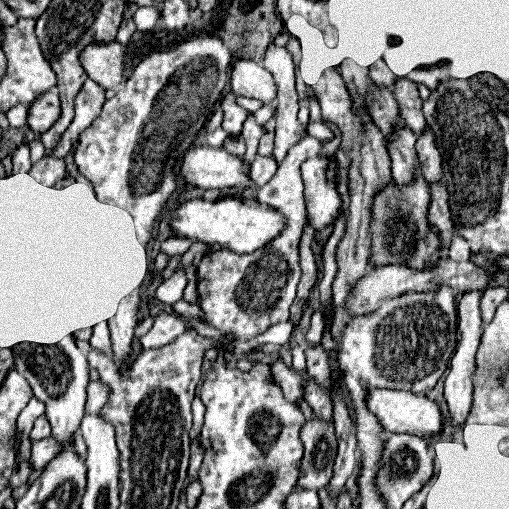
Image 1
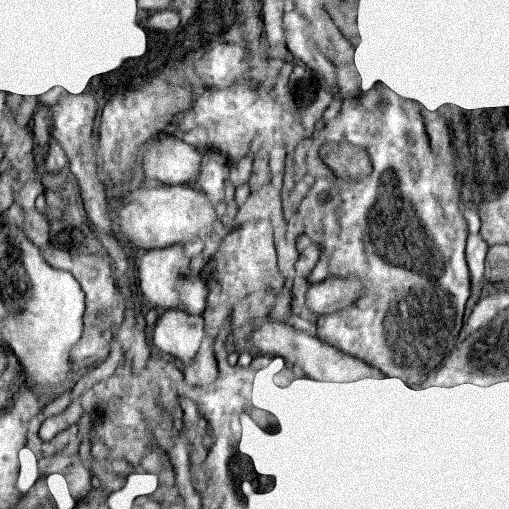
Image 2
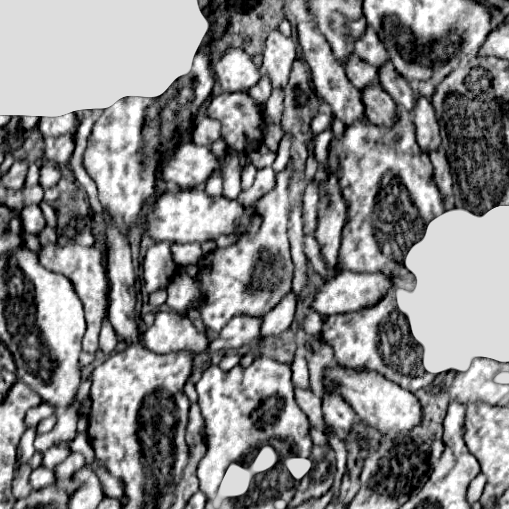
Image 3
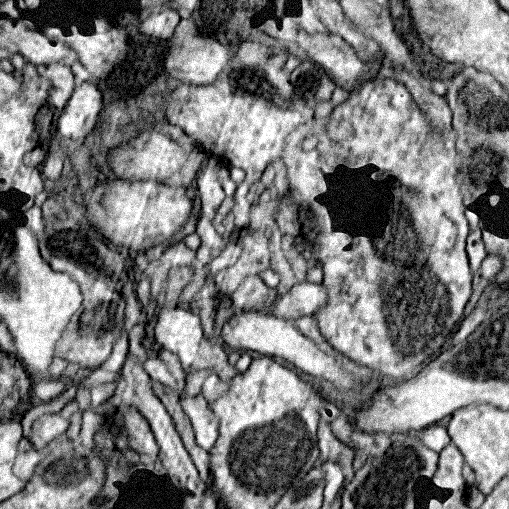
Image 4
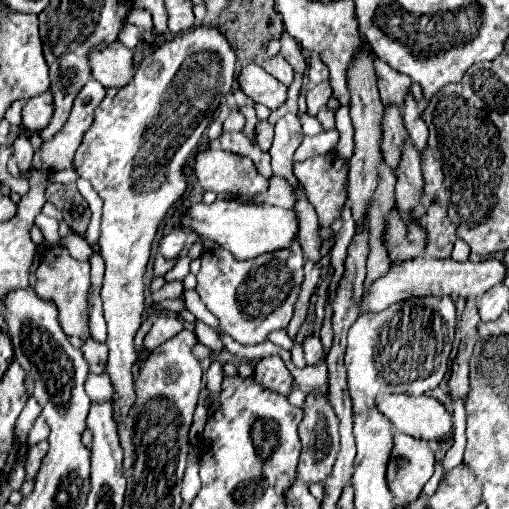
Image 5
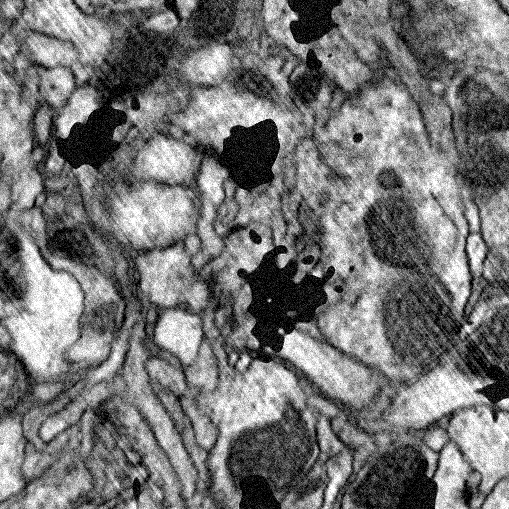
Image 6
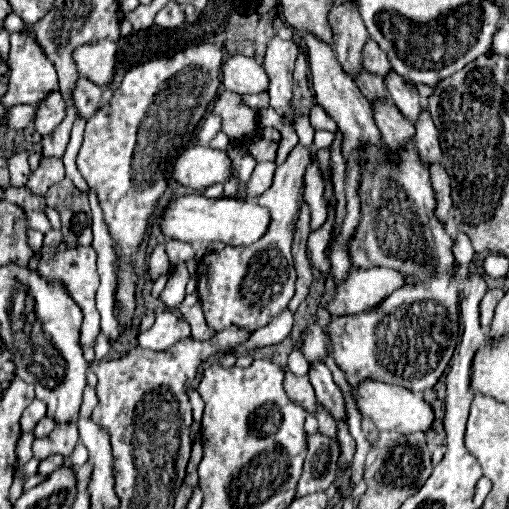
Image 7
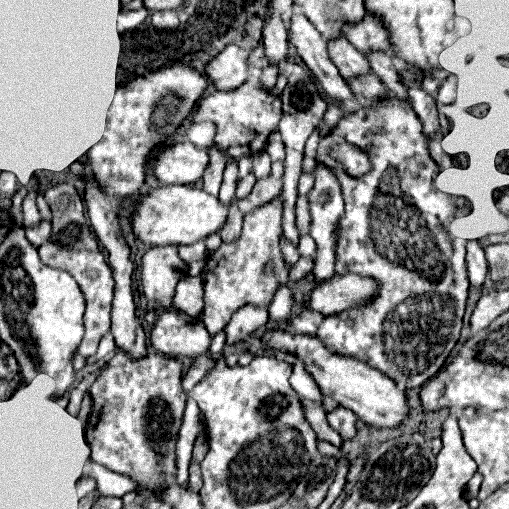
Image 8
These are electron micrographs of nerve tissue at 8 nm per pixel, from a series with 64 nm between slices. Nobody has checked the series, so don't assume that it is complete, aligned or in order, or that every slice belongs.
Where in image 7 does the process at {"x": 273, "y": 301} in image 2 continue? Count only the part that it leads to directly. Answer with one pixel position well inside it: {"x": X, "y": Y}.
{"x": 144, "y": 399}

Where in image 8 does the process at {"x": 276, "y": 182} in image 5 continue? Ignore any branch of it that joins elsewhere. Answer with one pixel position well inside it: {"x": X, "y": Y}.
{"x": 251, "y": 271}

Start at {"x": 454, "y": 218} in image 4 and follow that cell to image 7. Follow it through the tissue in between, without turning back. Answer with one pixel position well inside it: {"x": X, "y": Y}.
{"x": 406, "y": 342}

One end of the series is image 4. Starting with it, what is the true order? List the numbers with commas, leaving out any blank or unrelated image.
4, 6, 2, 8, 3, 7, 1, 5

